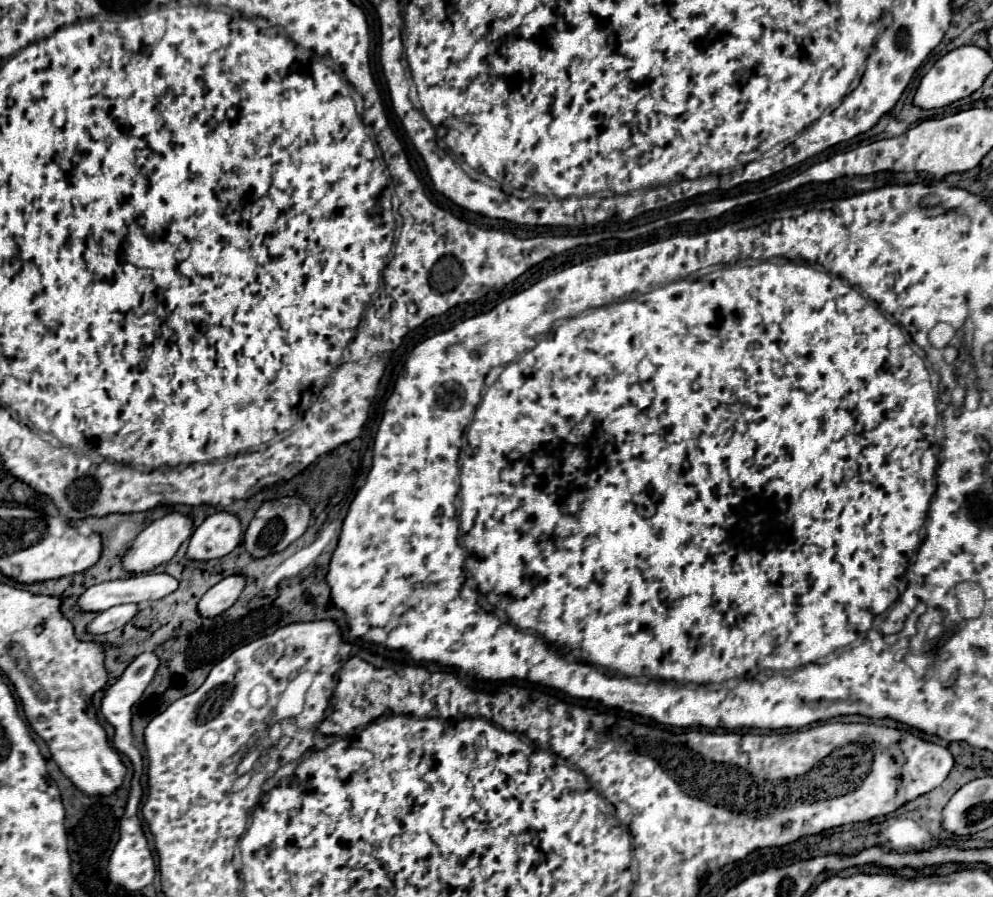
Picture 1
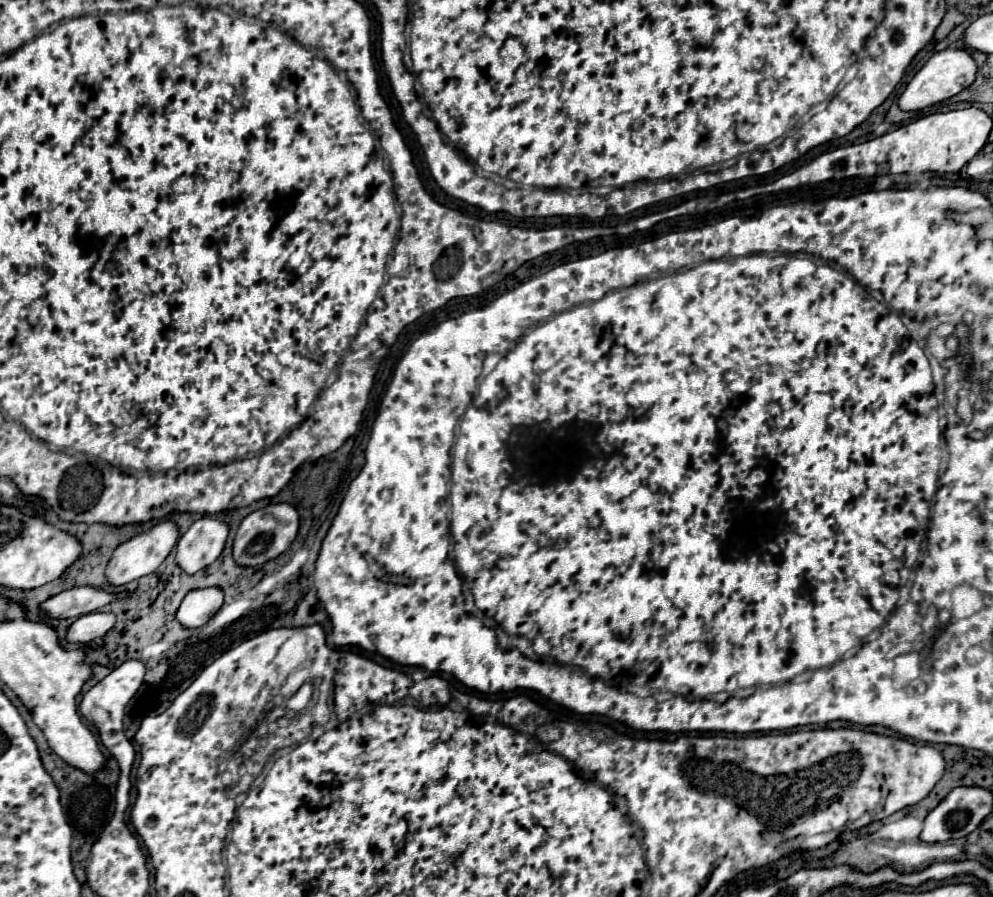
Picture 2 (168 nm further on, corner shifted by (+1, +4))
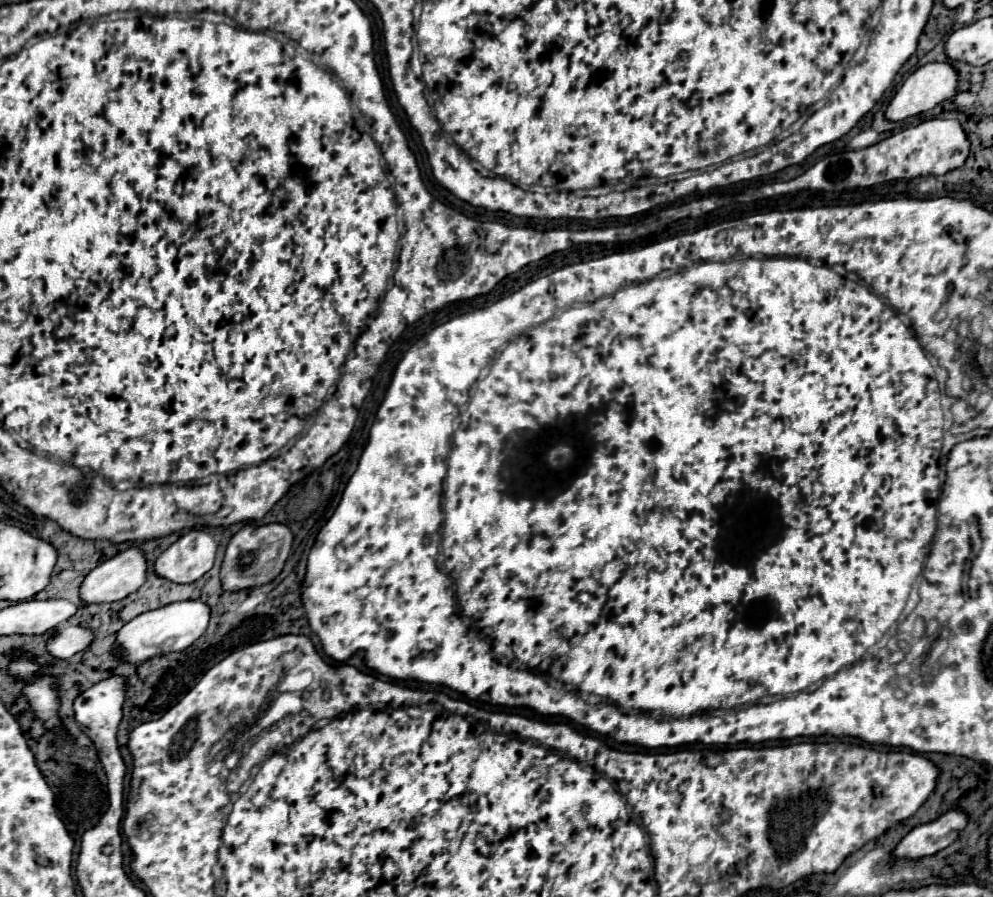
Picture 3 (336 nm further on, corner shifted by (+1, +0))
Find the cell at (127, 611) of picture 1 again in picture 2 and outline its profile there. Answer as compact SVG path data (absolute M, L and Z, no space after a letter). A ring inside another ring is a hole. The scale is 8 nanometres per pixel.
M96 611L78 617L68 629L70 643L90 643L92 639L104 637L116 623L116 615L112 611Z

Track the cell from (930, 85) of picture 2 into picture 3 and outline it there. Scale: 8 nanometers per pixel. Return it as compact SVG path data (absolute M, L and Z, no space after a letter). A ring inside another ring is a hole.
M928 63L928 65L922 65L896 91L894 99L888 103L888 107L884 111L884 117L888 121L902 121L906 117L930 111L932 107L936 107L944 99L954 97L956 95L956 87L958 87L958 71L950 63Z

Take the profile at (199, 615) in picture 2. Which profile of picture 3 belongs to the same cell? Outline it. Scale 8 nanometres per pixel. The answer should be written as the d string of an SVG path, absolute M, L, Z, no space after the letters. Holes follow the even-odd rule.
M180 601L170 603L154 611L146 611L132 621L128 621L118 633L116 633L116 655L132 665L142 665L144 661L152 657L162 657L168 653L180 653L188 649L196 639L200 639L208 627L210 619L210 607L202 601Z

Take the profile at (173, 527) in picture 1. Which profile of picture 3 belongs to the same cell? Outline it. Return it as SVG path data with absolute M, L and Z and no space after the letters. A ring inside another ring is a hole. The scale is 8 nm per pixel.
M130 547L92 569L80 585L80 597L84 603L120 601L140 589L146 581L146 569L144 553Z

